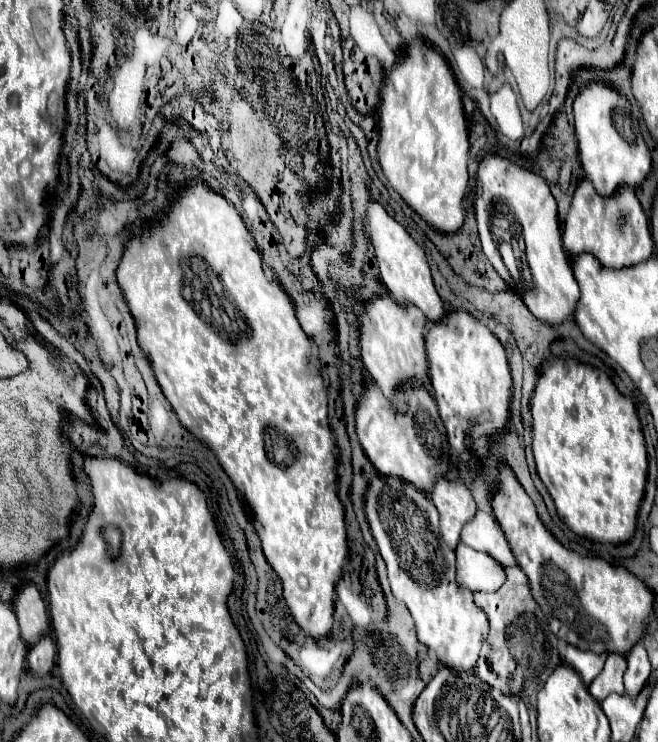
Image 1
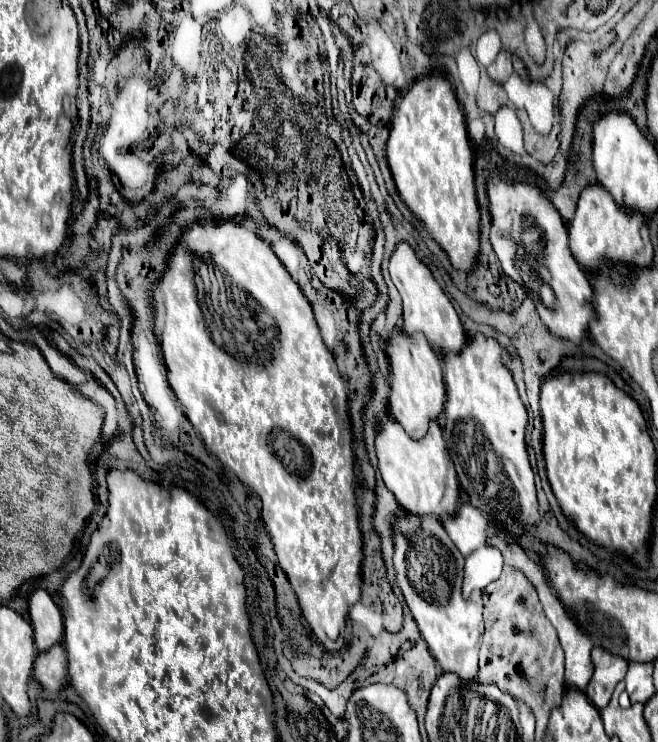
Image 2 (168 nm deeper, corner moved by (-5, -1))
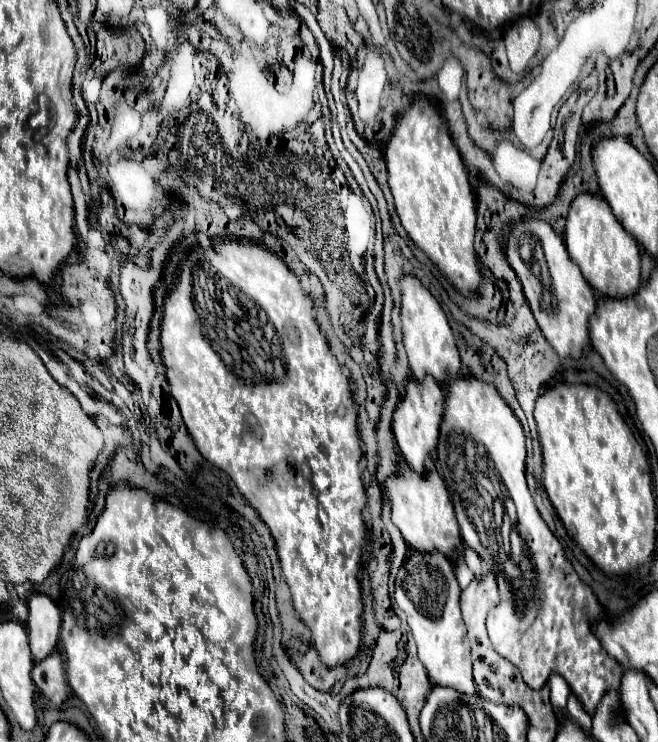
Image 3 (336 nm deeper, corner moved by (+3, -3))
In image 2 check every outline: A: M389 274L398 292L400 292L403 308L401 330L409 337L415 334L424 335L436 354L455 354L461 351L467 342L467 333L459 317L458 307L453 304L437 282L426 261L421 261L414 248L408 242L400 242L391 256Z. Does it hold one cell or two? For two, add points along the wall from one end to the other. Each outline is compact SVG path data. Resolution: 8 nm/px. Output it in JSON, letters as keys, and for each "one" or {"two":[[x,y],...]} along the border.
{"A":"one"}

